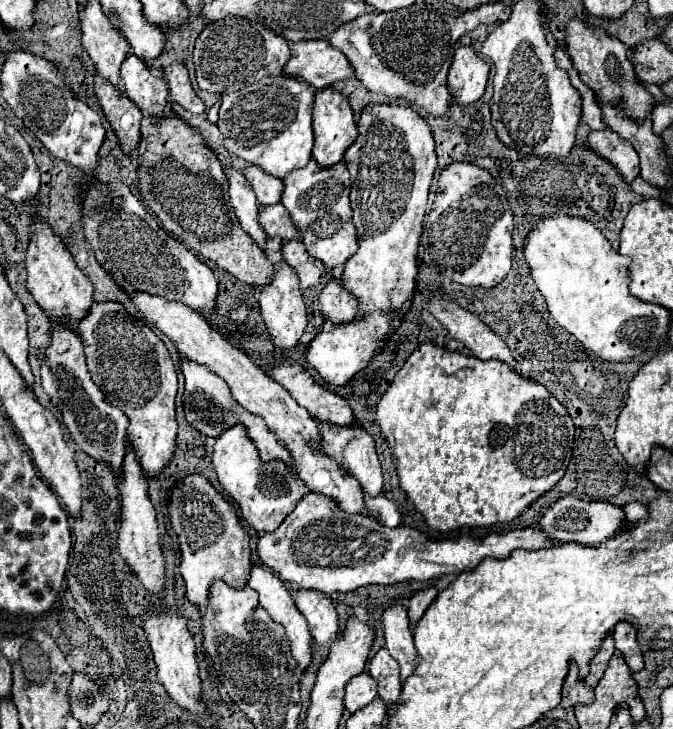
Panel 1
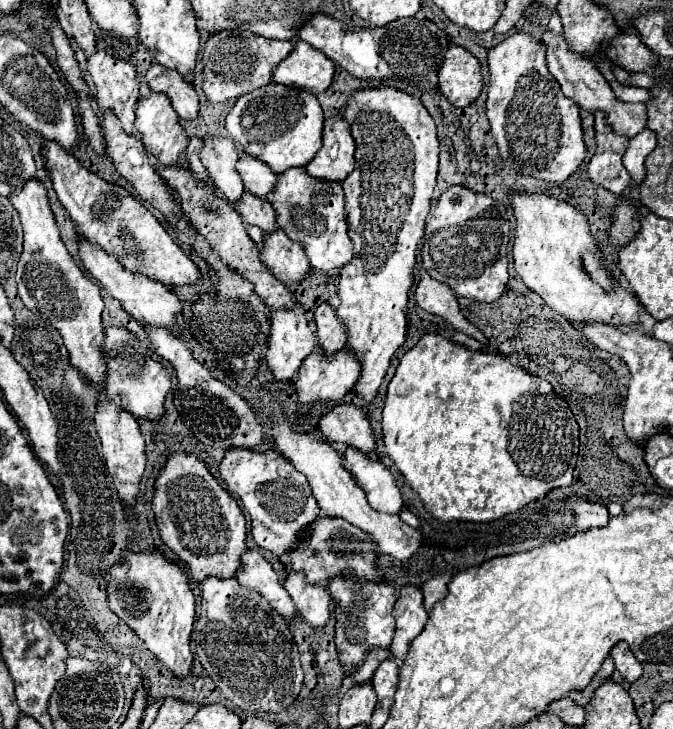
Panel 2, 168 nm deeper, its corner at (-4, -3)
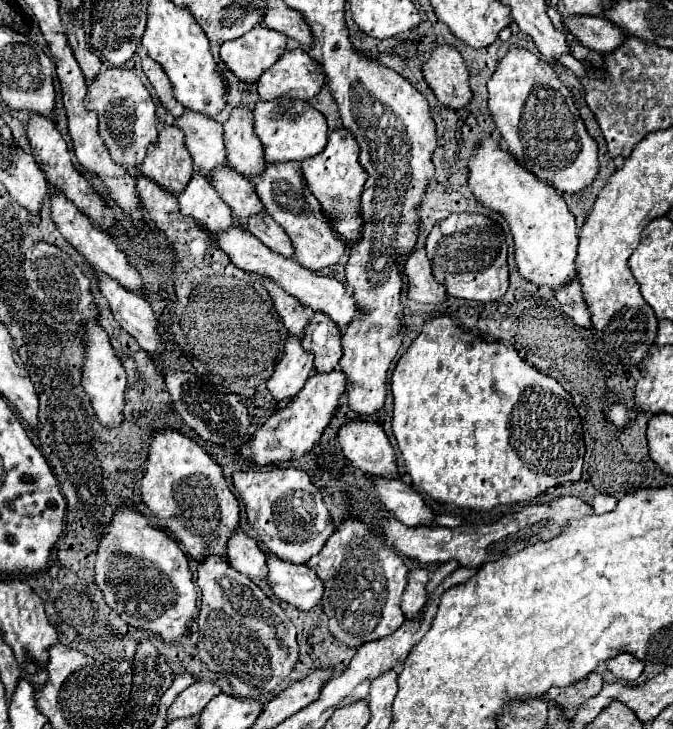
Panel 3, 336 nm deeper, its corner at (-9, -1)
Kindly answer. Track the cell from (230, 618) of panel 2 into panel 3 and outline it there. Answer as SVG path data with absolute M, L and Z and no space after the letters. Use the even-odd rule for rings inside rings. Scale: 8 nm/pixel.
M207 556L205 562L197 568L197 586L201 590L201 608L197 616L199 626L199 656L201 660L213 670L229 680L233 692L241 698L263 702L263 698L275 696L283 684L289 680L297 660L299 660L299 644L297 644L297 630L283 612L279 604L265 596L265 592L247 576L239 574L229 566L225 558Z

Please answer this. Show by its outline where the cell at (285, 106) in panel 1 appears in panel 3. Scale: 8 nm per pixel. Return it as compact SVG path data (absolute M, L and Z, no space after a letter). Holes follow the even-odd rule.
M275 98L275 100L259 100L253 108L253 130L259 136L265 148L267 162L289 162L289 160L305 160L311 158L327 146L329 128L325 116L315 110L309 102L297 98Z

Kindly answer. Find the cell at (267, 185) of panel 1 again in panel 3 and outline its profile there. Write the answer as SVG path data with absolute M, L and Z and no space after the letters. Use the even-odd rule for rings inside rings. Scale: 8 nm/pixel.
M235 108L229 120L223 124L225 128L225 146L227 160L233 170L243 174L245 178L261 174L267 162L263 158L263 146L259 138L253 134L253 114L245 108Z

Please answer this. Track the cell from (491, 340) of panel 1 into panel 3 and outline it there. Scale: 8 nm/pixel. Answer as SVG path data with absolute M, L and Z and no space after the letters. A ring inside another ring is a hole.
M425 248L415 250L405 260L405 276L409 282L407 296L411 300L423 304L443 304L447 300L445 286L441 286L431 274L431 264L425 256Z

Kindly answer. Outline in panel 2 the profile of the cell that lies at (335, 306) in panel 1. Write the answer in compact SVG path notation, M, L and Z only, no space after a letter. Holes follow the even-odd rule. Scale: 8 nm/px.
M322 302L314 312L316 322L316 338L324 356L332 356L346 346L346 332L344 326L338 322L334 308Z

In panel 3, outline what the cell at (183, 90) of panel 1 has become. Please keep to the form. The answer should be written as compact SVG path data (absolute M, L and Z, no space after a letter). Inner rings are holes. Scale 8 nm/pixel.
M145 56L145 58L141 60L141 66L143 66L143 72L145 72L145 76L149 78L151 86L155 88L155 92L157 92L161 104L173 114L173 118L179 118L179 116L185 112L185 108L173 98L173 86L171 86L171 82L169 82L167 74L163 72L161 64L157 64L157 62L153 62L149 56Z

